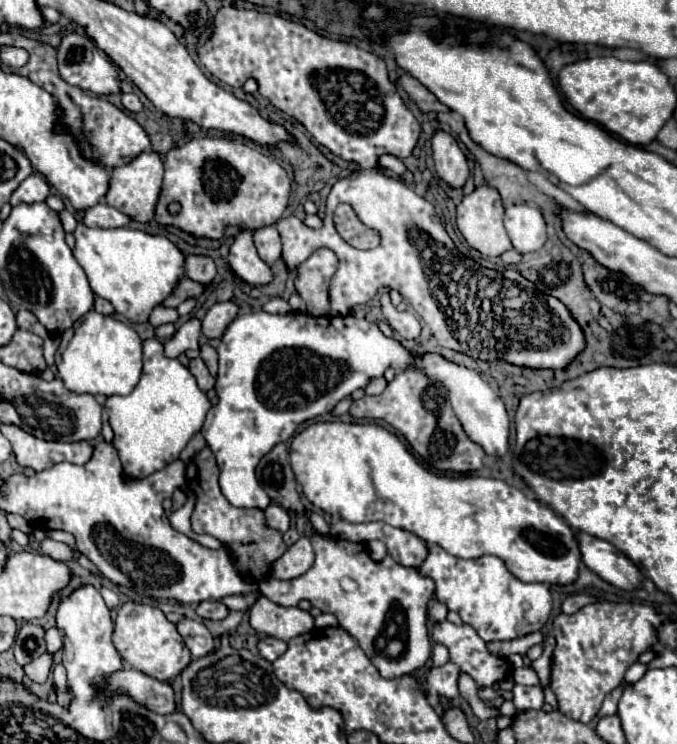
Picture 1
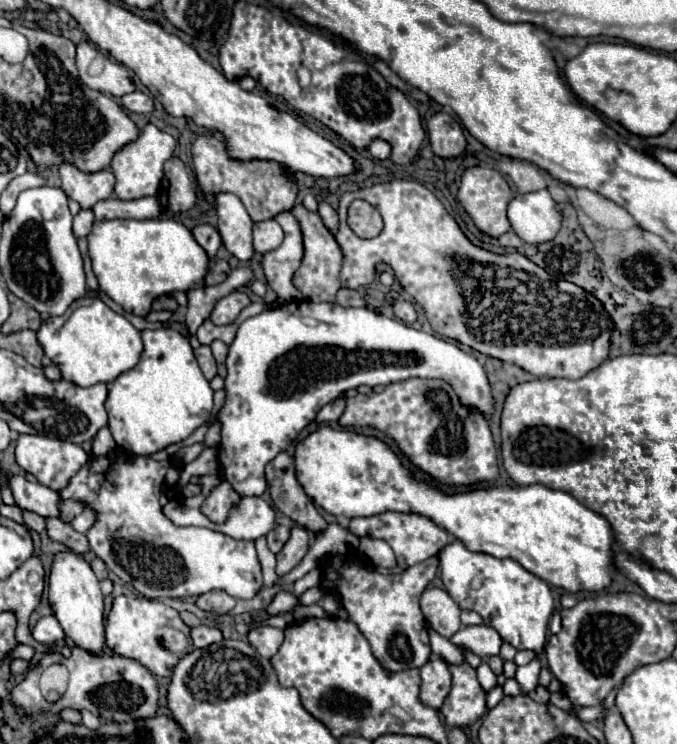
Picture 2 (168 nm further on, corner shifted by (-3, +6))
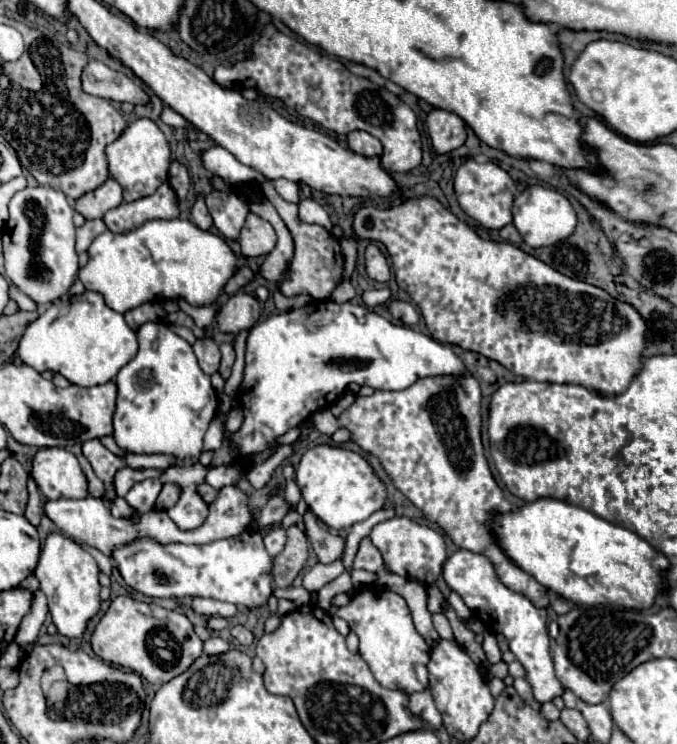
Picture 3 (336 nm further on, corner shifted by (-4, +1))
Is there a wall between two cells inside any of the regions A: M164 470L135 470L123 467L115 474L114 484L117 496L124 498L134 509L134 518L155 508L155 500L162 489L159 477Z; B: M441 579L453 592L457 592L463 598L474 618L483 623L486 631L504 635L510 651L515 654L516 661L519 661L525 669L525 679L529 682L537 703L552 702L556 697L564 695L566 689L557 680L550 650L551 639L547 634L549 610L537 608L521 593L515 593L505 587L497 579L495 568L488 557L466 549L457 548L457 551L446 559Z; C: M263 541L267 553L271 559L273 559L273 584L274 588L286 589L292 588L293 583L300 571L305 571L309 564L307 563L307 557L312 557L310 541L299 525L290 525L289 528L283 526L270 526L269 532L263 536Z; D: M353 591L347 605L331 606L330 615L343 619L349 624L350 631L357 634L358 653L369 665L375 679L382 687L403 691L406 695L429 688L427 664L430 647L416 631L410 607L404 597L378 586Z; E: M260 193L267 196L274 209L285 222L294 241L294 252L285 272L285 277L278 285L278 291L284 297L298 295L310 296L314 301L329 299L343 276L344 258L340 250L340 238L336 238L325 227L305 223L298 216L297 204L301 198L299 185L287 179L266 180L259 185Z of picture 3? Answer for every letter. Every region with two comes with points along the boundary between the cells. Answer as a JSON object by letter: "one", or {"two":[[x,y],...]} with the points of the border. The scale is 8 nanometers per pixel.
{"A":{"two":[[158,478],[149,477],[139,480],[124,497]]},"B":"one","C":{"two":[[286,528],[286,541],[282,551],[272,558]]},"D":"one","E":{"two":[[272,180],[271,183],[276,192],[288,202],[296,204]]}}

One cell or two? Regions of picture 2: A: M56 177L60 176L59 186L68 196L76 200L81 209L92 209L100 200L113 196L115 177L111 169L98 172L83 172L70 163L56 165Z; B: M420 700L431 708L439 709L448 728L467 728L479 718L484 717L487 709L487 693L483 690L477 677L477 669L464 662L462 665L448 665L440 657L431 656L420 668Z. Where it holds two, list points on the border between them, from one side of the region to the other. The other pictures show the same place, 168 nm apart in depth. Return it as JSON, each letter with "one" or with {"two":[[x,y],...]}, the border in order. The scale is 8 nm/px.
{"A":"one","B":{"two":[[449,665],[451,688],[439,708]]}}

